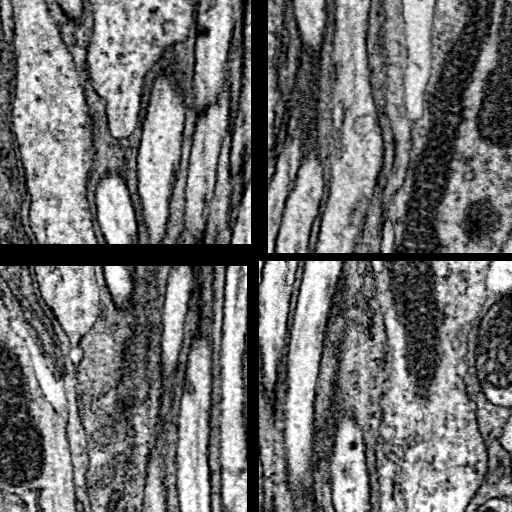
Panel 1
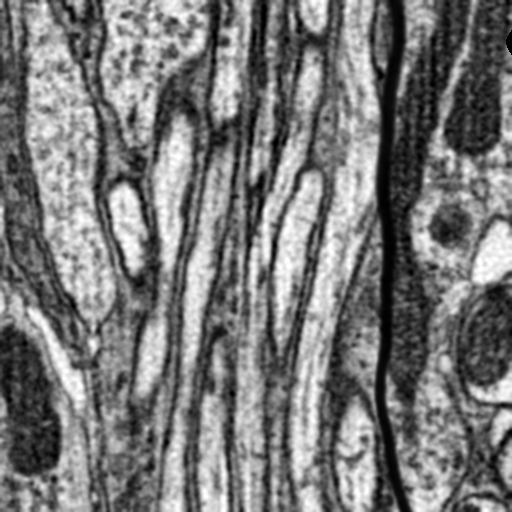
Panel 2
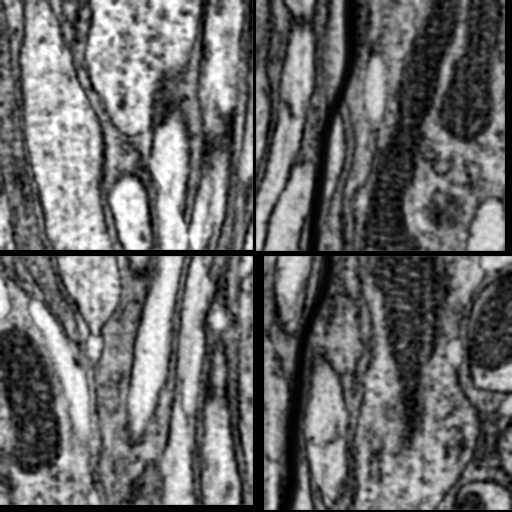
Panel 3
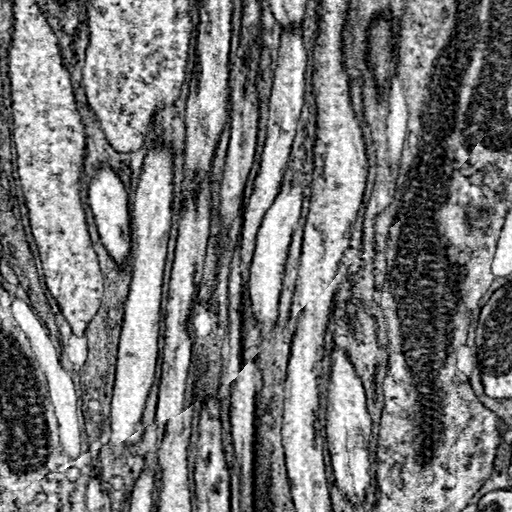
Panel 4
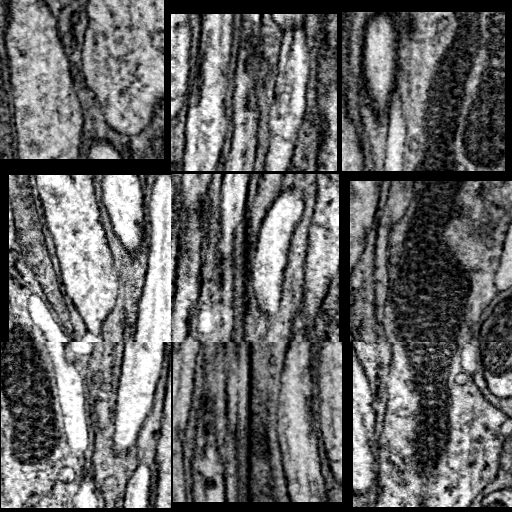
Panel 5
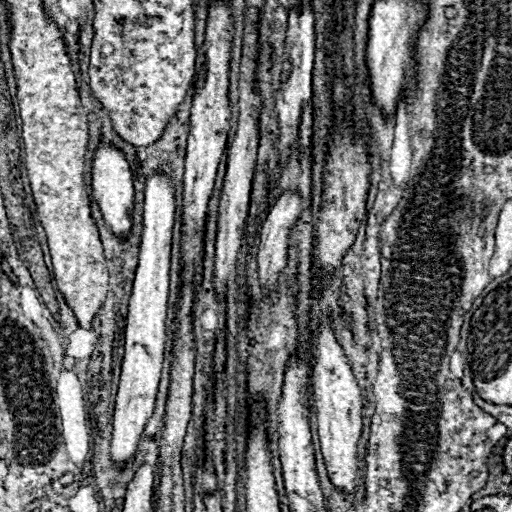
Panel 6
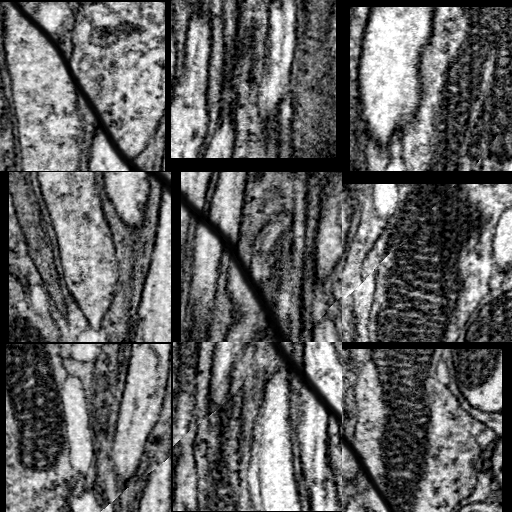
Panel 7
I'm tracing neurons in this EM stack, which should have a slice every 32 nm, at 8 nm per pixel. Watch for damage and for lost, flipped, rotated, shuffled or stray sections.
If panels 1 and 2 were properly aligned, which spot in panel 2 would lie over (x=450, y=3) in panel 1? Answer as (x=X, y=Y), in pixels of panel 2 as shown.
(x=420, y=8)

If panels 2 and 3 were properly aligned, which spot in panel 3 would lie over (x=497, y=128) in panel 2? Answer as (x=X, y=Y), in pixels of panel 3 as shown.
(x=490, y=112)

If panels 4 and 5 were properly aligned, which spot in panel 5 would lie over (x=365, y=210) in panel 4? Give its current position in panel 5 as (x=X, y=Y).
(x=381, y=215)

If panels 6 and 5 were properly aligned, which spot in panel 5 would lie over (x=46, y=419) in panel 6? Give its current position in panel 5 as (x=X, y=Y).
(x=46, y=415)

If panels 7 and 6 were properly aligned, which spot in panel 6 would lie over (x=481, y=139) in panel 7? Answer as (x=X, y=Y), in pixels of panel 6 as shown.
(x=484, y=123)

